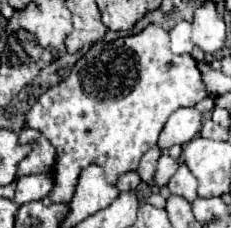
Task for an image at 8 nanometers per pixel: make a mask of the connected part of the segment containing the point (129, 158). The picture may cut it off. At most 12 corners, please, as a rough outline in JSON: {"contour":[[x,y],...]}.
{"contour":[[156,24],[96,42],[26,112],[54,190],[136,170],[212,94]]}

